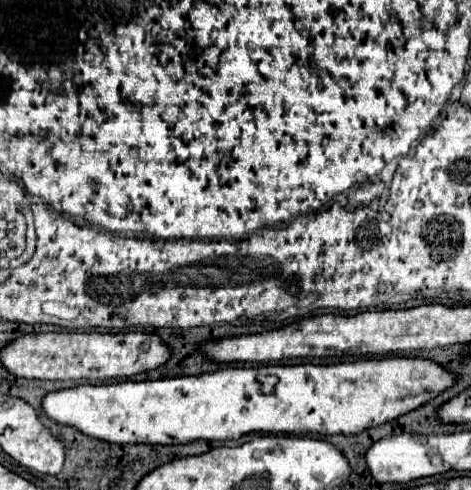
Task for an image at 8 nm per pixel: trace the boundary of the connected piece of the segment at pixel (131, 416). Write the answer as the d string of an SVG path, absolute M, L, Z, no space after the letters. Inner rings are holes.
M359 359L351 363L333 365L273 365L267 369L219 369L213 373L201 373L193 377L175 377L159 381L121 381L111 385L79 385L71 389L57 389L43 397L43 413L59 423L75 427L77 431L109 441L109 443L161 443L177 445L191 443L195 439L227 441L239 439L241 435L263 431L263 433L319 433L319 435L355 435L369 427L393 421L423 403L431 401L453 385L455 377L441 365L427 359ZM257 373L275 375L279 381L275 391L265 395Z

